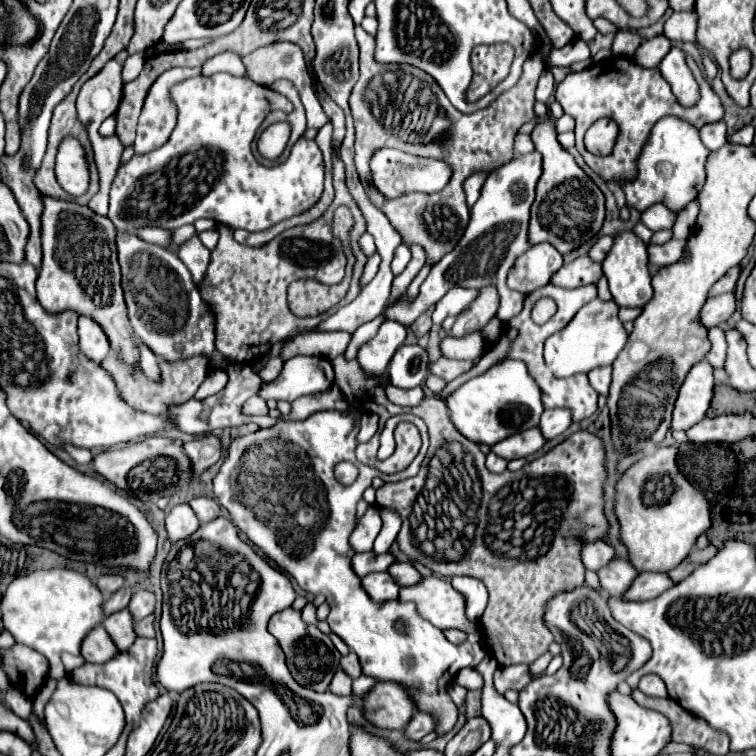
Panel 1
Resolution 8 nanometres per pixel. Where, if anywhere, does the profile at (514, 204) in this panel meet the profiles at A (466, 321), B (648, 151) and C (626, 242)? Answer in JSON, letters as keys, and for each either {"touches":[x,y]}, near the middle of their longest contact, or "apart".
{"A":{"touches":[497,293]},"B":"apart","C":"apart"}

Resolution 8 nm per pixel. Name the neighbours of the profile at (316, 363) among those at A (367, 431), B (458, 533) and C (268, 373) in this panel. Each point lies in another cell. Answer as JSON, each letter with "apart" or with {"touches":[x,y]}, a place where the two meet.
{"A":"apart","B":{"touches":[333,372]},"C":{"touches":[277,376]}}

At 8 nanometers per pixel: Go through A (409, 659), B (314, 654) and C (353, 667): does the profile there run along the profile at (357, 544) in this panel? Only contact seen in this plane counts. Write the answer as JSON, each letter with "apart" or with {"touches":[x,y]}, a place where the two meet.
{"A":{"touches":[348,539]},"B":"apart","C":"apart"}

